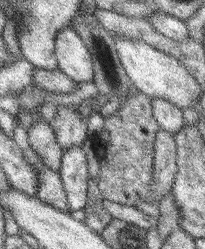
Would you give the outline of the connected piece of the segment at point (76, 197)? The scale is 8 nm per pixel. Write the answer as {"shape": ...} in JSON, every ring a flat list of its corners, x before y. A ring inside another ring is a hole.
{"shape":[[80,145,63,150,58,174,70,212,84,209,89,202,86,195,87,170,86,156]]}

